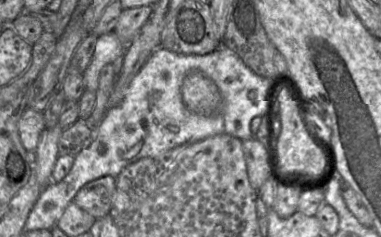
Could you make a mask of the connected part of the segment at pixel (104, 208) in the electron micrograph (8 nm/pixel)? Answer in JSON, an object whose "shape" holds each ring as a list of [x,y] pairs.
{"shape":[[[103,176],[85,184],[74,198],[81,209],[96,219],[109,214],[115,199],[116,178]]]}

